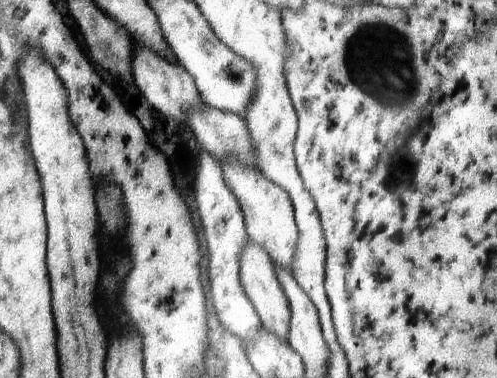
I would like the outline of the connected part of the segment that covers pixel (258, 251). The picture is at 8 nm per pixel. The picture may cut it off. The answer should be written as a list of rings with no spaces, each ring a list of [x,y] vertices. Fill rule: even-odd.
[[[250,241],[245,244],[241,252],[240,260],[240,282],[246,296],[250,299],[256,314],[260,317],[261,324],[264,325],[268,331],[274,333],[281,341],[287,342],[287,334],[290,322],[290,307],[288,299],[282,290],[279,283],[274,262],[268,256],[266,249]]]

